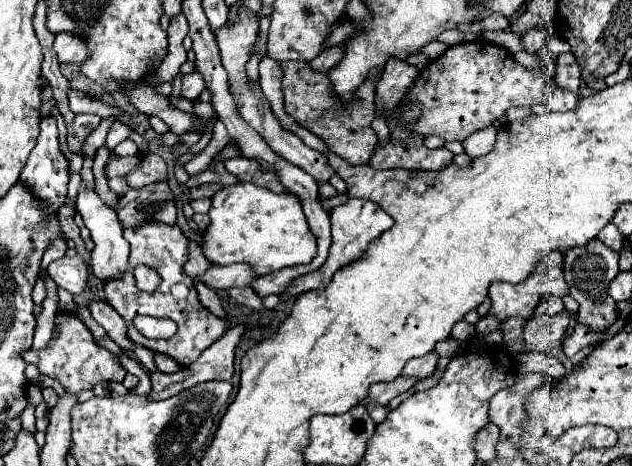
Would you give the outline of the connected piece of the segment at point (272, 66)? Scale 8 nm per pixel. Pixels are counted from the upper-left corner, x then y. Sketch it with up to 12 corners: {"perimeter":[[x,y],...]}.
{"perimeter":[[266,56],[260,62],[260,87],[280,125],[294,129],[284,111],[280,63]]}

